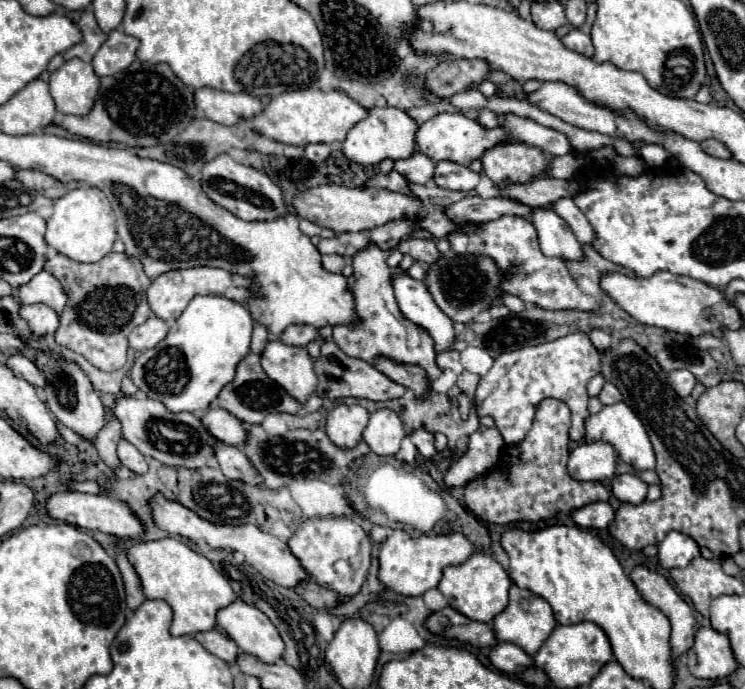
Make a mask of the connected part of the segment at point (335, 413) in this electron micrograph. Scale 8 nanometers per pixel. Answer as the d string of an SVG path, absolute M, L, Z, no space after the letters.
M339 404L327 414L327 436L339 448L353 448L361 440L367 420L369 412L363 406Z

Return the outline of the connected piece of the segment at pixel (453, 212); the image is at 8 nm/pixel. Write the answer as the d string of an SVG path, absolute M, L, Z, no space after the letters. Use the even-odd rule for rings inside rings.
M471 196L471 198L463 198L457 204L453 204L451 208L447 208L447 218L453 224L483 224L489 220L497 220L499 216L505 214L513 214L513 216L525 216L529 218L531 208L525 204L519 204L515 200L507 200L507 198L489 198L483 200L479 196Z

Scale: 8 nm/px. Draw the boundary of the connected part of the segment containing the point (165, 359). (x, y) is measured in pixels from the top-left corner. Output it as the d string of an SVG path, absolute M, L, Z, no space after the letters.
M195 296L169 334L155 348L139 354L131 378L139 390L163 402L169 412L205 412L221 388L233 380L239 360L249 354L251 332L253 318L243 304L221 296Z

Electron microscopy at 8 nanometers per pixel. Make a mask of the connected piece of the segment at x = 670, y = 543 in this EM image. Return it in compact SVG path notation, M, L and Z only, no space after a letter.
M669 532L657 548L659 548L659 564L665 570L685 568L693 558L699 556L699 546L695 544L695 540L681 532Z

